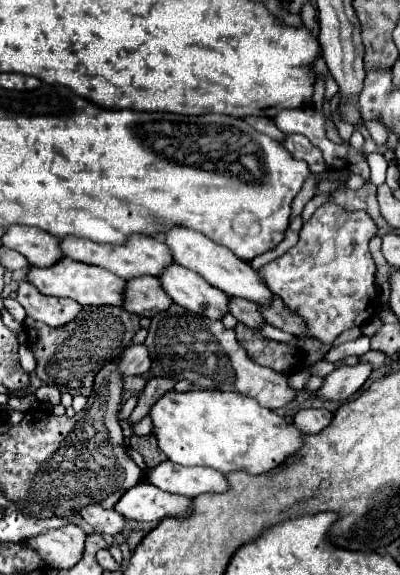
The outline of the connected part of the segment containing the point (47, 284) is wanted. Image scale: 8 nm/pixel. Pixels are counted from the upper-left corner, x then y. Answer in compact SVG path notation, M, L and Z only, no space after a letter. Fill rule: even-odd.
M61 257L57 263L53 263L49 267L31 265L31 269L27 273L27 281L33 283L43 295L69 297L81 305L121 305L123 287L125 287L125 281L119 279L115 273L111 273L103 267L73 261L69 257Z

